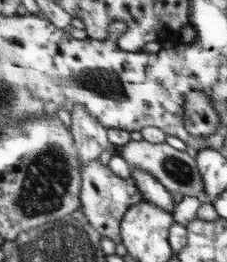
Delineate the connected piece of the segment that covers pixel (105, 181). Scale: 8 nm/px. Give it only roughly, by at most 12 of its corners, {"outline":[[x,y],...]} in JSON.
{"outline":[[97,159],[83,167],[82,210],[115,244],[144,200],[132,178]]}

